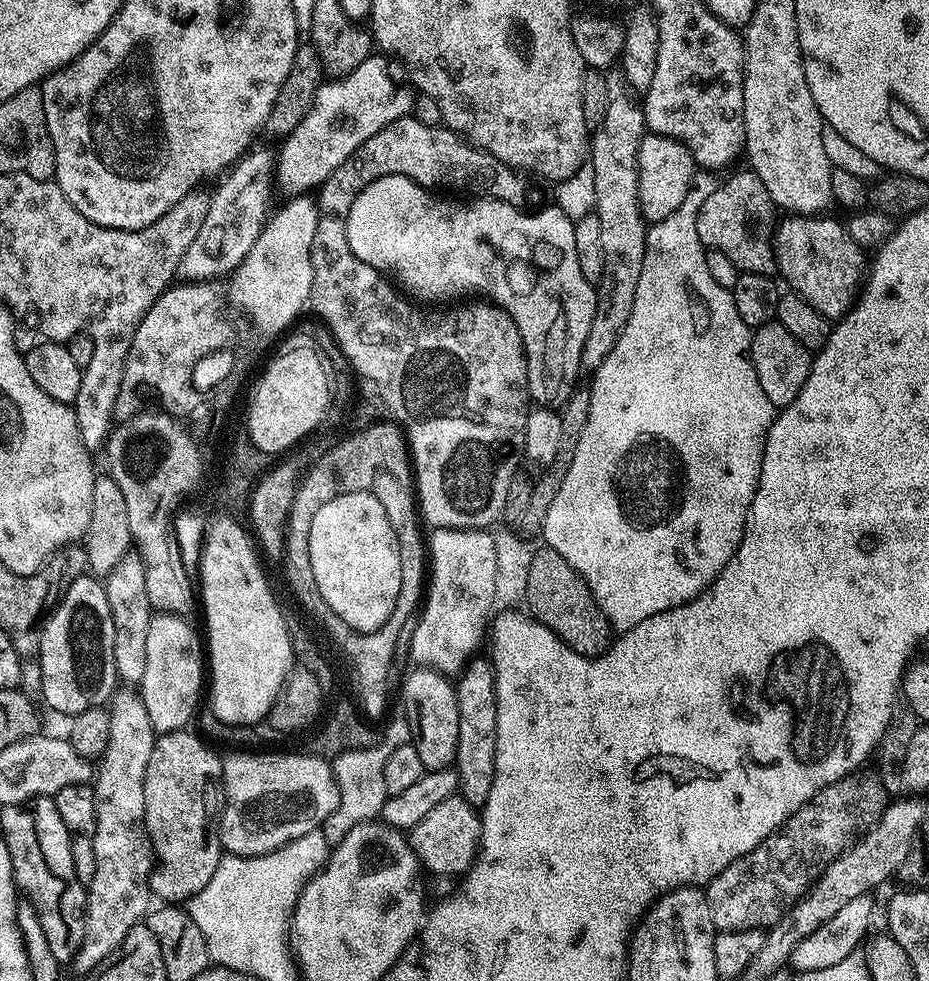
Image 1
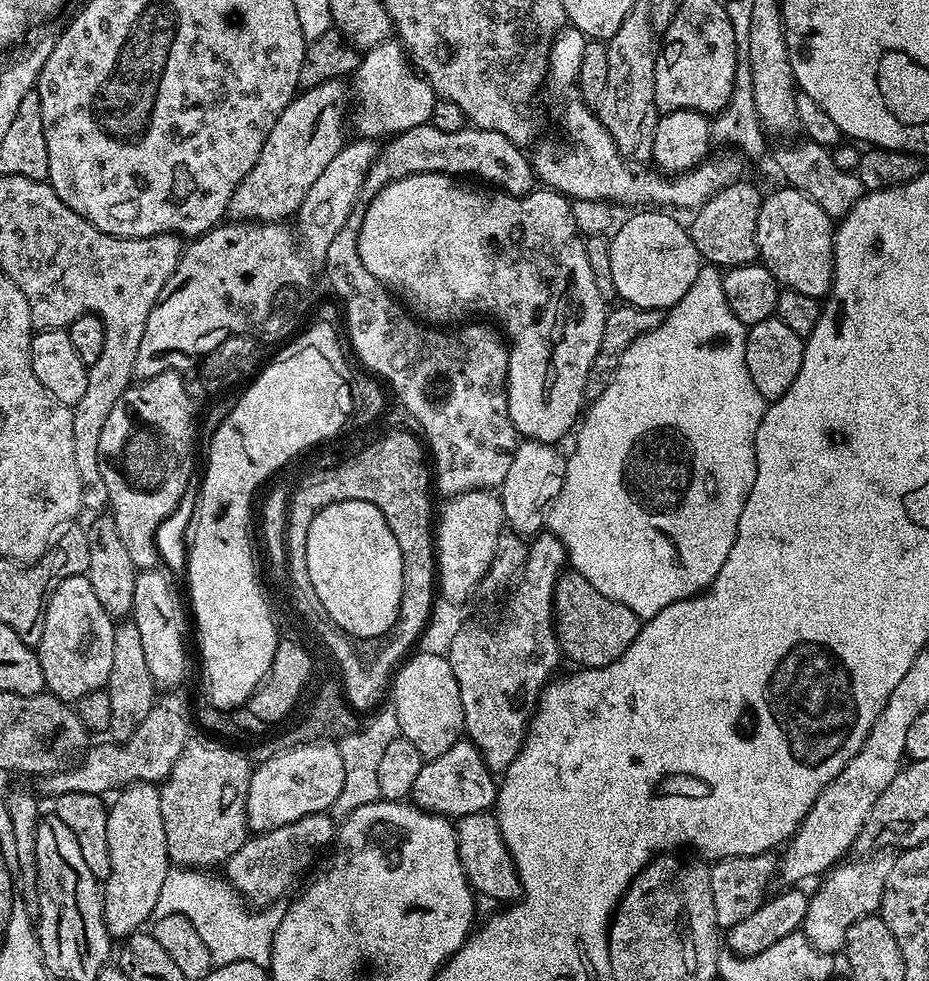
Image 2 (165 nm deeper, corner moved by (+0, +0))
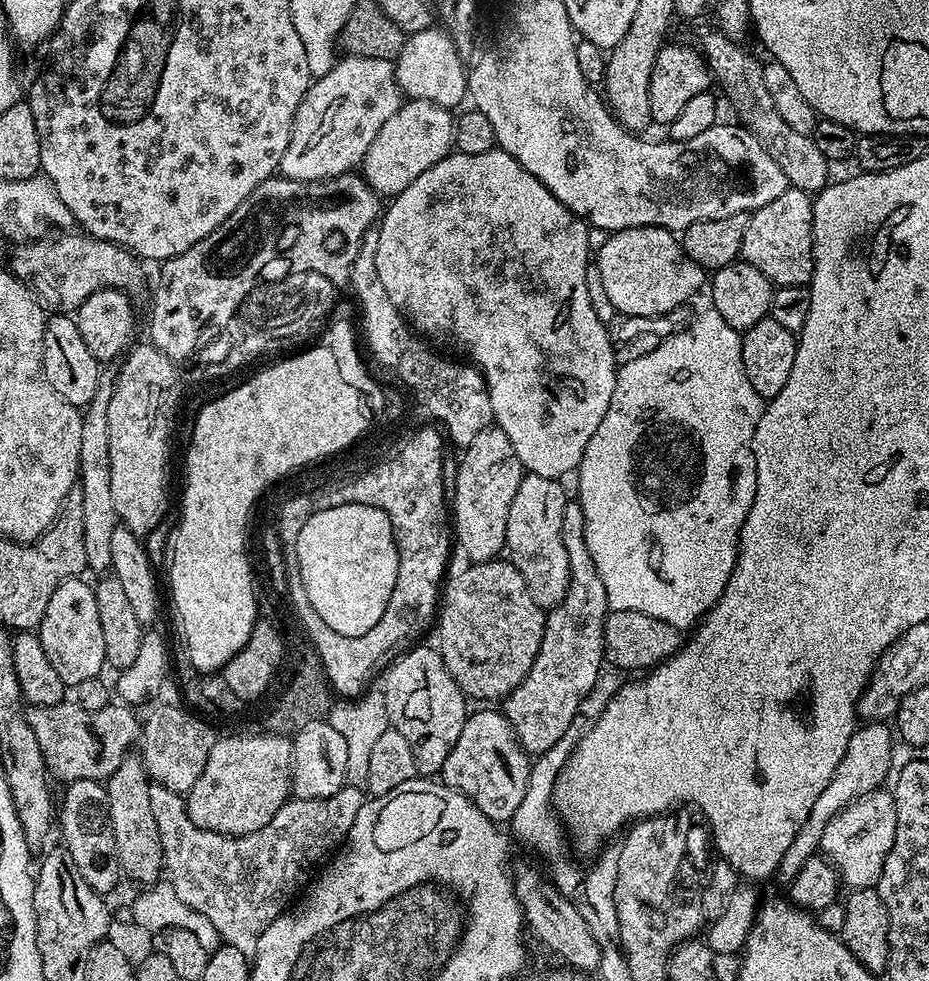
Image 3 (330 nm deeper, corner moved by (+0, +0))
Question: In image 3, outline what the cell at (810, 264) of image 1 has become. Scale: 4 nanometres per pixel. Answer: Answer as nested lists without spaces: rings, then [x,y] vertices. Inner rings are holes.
[[[789,187],[774,202],[756,209],[748,218],[746,234],[742,234],[740,256],[747,264],[758,266],[773,285],[811,285],[814,274],[814,250],[812,249],[813,197],[800,188]]]

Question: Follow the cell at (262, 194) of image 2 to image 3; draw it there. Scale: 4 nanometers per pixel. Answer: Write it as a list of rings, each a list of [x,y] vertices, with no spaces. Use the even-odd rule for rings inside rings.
[[[344,56],[337,59],[332,69],[324,76],[318,76],[309,84],[290,130],[286,152],[282,154],[279,175],[291,180],[329,180],[335,176],[351,173],[361,163],[370,142],[378,130],[399,110],[402,93],[396,84],[396,69],[393,61],[382,58]]]

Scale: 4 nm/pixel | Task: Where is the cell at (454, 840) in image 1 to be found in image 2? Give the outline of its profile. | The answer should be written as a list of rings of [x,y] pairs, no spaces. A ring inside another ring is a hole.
[[[491,811],[466,814],[455,821],[454,827],[458,858],[462,862],[462,870],[473,893],[481,897],[489,896],[492,900],[504,900],[503,902],[519,900],[522,889],[516,873],[516,864],[512,861],[510,850],[502,838],[502,830],[495,815]]]

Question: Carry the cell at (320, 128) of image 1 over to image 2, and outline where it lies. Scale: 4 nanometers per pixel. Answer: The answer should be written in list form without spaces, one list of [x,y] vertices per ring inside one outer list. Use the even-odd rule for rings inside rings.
[[[395,39],[382,42],[363,53],[354,73],[355,80],[356,128],[361,137],[388,138],[397,132],[405,132],[431,121],[438,99],[436,91],[428,85],[423,75],[414,71],[404,45]]]

